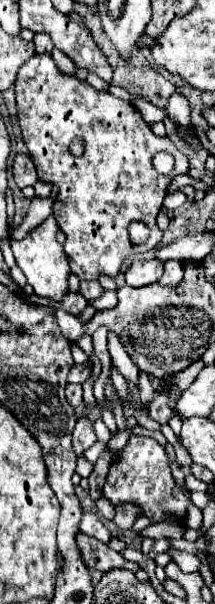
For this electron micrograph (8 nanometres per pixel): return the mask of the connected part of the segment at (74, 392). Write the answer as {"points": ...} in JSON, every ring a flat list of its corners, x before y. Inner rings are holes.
{"points":[[68,385,66,387,66,399,76,409,82,403,82,385]]}

